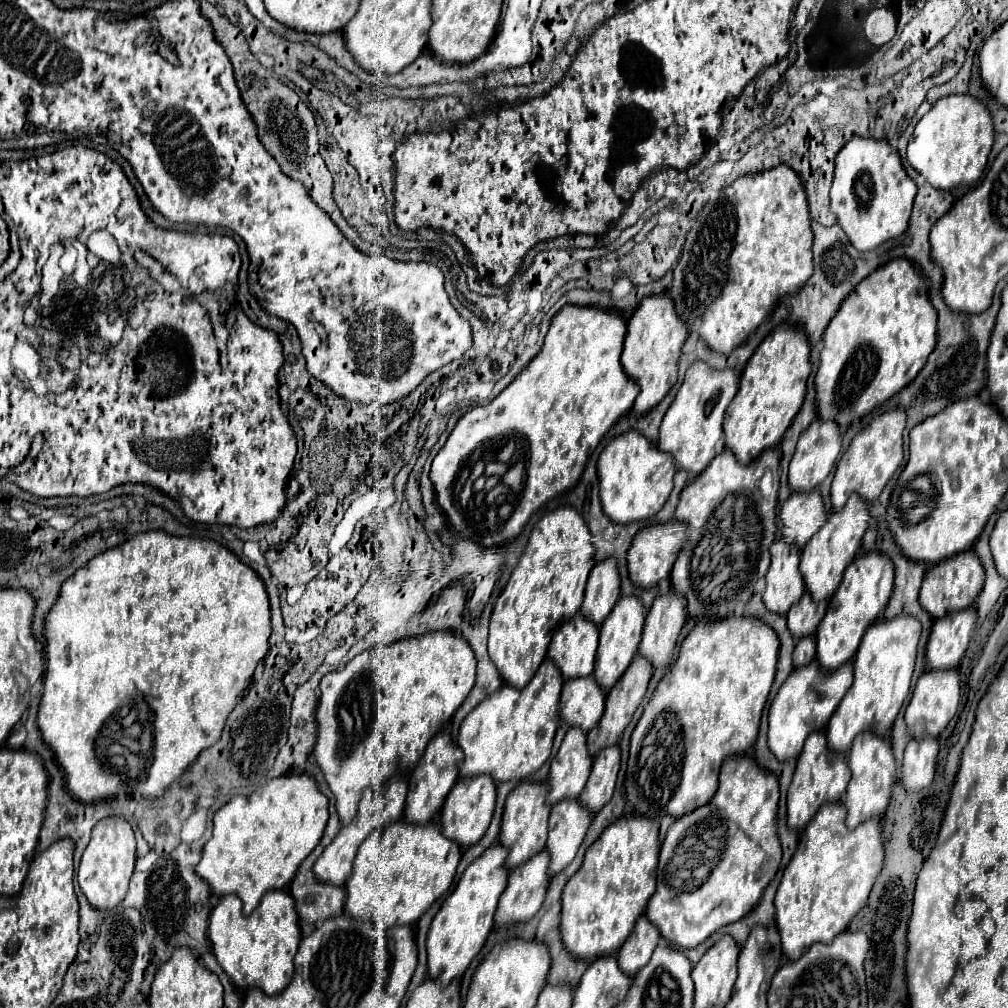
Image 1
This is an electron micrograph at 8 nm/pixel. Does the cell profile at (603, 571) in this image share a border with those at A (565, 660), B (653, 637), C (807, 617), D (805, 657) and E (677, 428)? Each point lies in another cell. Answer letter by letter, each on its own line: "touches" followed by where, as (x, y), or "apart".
A: touches (589, 619)
B: apart
C: apart
D: apart
E: apart

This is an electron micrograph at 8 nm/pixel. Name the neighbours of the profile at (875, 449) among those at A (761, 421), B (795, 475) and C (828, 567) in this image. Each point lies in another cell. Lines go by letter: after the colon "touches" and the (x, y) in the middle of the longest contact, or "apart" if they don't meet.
A: apart
B: touches (835, 464)
C: touches (849, 498)

